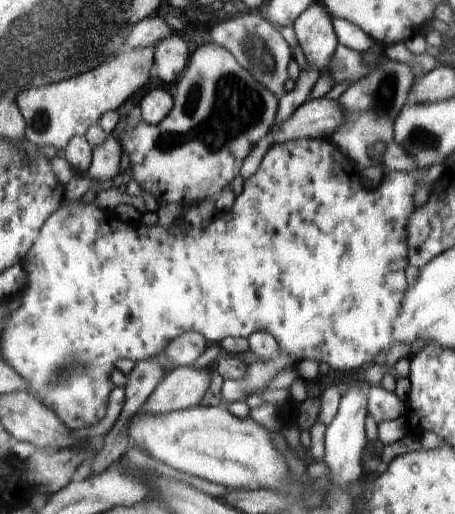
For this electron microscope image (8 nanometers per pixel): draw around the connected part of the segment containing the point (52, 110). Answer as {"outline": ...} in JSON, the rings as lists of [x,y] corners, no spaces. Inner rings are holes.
{"outline":[[[155,46],[128,49],[100,69],[87,71],[66,83],[52,83],[20,92],[19,109],[27,124],[25,139],[42,148],[52,145],[61,154],[76,136],[86,136],[87,129],[98,123],[103,113],[117,110],[138,89],[142,89],[153,74]]]}

